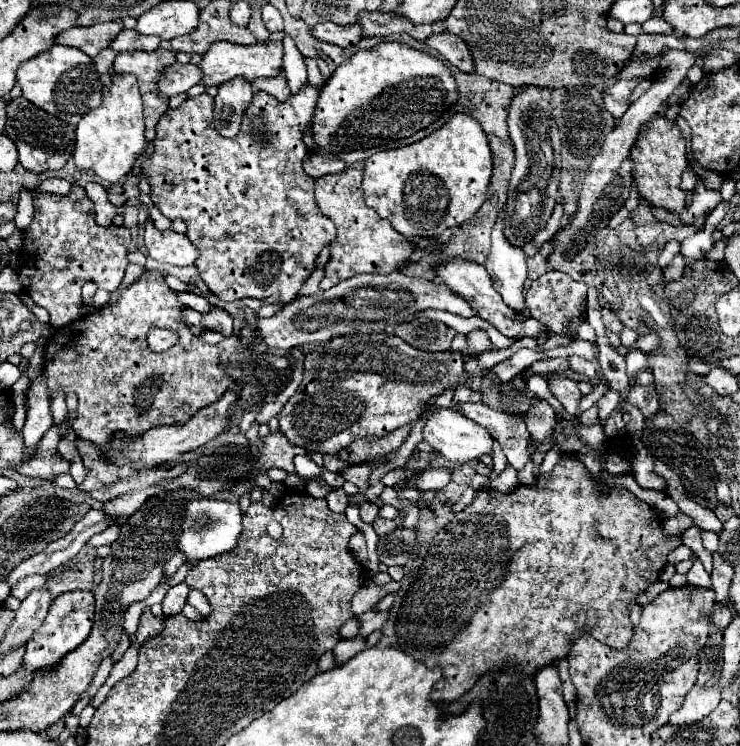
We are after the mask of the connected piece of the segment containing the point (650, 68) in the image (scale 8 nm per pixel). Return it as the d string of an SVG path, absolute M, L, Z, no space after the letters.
M638 35L638 45L632 53L630 65L626 65L616 79L648 79L660 65L660 59L670 49L686 51L686 45L678 35Z

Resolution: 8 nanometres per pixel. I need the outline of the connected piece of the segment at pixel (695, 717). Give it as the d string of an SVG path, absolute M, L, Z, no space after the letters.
M694 685L692 691L686 695L684 705L670 715L670 723L672 725L696 723L702 717L706 717L708 713L712 713L718 703L720 703L720 687L716 687L716 685L714 687Z

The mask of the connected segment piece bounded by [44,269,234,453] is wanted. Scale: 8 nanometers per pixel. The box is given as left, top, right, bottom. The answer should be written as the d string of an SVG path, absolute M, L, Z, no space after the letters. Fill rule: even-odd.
M154 269L146 271L140 279L128 285L120 293L118 301L112 301L102 309L80 317L74 321L74 325L56 329L48 337L44 343L44 379L48 385L48 397L52 397L56 391L74 391L78 395L78 409L72 425L80 439L86 439L100 447L102 453L108 453L114 433L136 437L158 425L184 425L194 413L198 413L198 409L218 401L234 383L234 379L226 373L224 361L220 357L222 351L190 333L182 317L184 309L186 305L182 305L176 293L166 285L164 273ZM152 327L176 331L180 335L178 343L168 351L154 353L146 343L148 329Z

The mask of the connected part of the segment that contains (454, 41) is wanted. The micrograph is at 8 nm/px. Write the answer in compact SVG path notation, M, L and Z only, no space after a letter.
M438 33L426 41L432 49L436 49L448 63L458 67L464 73L474 73L474 59L470 57L468 45L452 33Z

